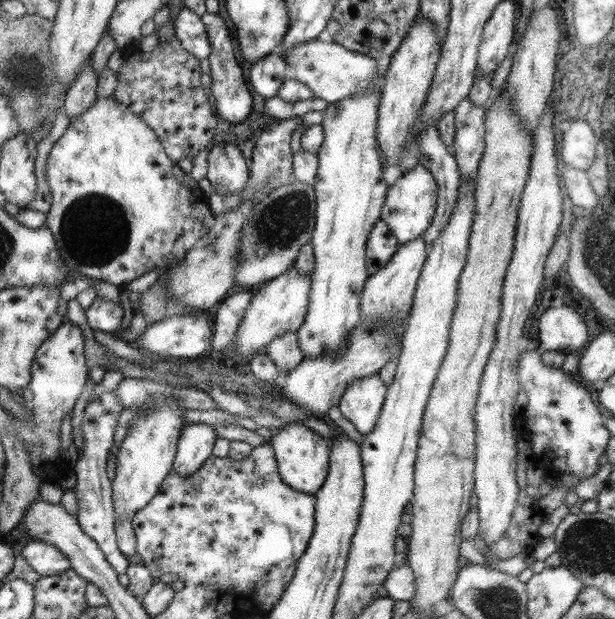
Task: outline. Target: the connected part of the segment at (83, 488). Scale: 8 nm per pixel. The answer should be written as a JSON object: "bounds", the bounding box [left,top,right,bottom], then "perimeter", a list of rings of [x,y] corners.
{"bounds":[70,391,129,574],"perimeter":[[[113,391],[101,392],[97,398],[90,400],[83,410],[79,430],[83,438],[83,449],[79,450],[75,464],[74,477],[76,485],[70,491],[77,502],[77,513],[73,514],[81,531],[95,542],[107,563],[116,574],[123,574],[129,561],[117,549],[116,535],[114,532],[113,502],[111,502],[111,481],[105,475],[105,462],[109,448],[113,446],[113,432],[117,428],[117,416],[121,412],[120,404]]]}

